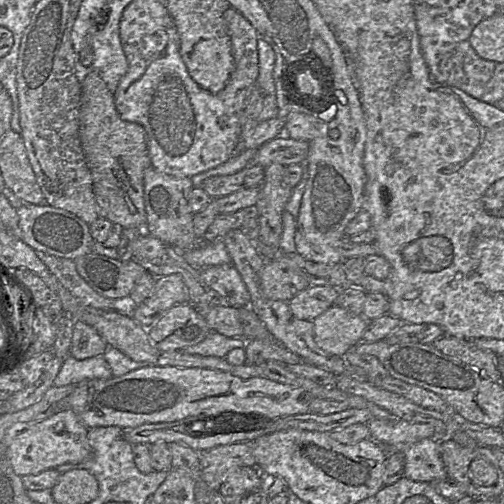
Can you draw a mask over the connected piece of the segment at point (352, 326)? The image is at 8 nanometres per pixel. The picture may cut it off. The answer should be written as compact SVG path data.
M333 305L317 316L313 324L317 346L332 355L343 356L363 340L367 320Z

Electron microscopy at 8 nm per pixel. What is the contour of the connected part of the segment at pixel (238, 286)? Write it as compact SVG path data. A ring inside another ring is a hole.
M232 264L210 266L200 270L204 282L216 292L218 301L240 308L250 305L250 295L239 272Z

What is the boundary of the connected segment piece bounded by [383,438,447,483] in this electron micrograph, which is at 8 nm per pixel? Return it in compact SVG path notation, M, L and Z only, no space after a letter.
M431 438L416 443L400 443L383 447L387 454L399 452L404 455L404 478L426 483L447 478L447 471L440 456L439 443Z

